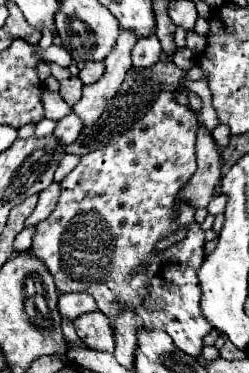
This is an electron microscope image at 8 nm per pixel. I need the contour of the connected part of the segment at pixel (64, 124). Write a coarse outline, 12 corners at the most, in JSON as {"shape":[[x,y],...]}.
{"shape":[[75,112],[57,122],[55,134],[63,144],[79,138],[85,124]]}

